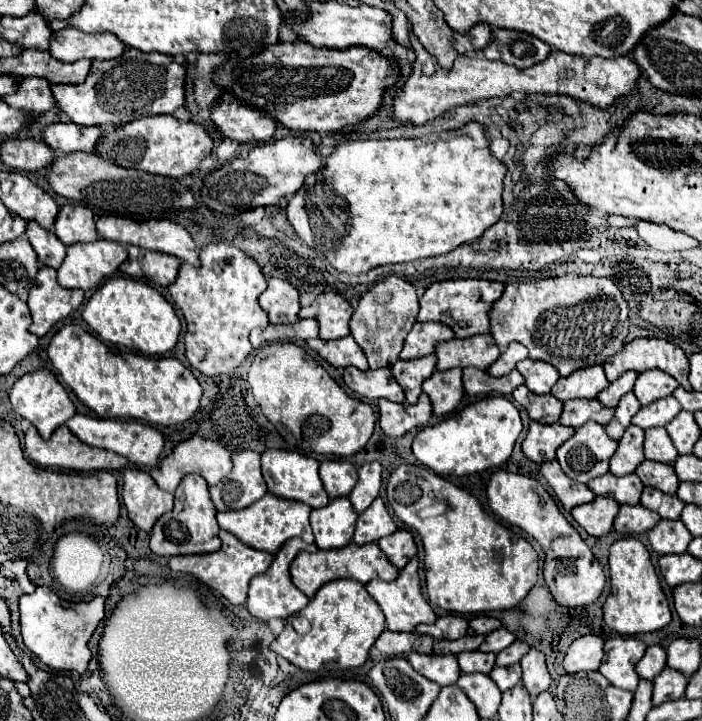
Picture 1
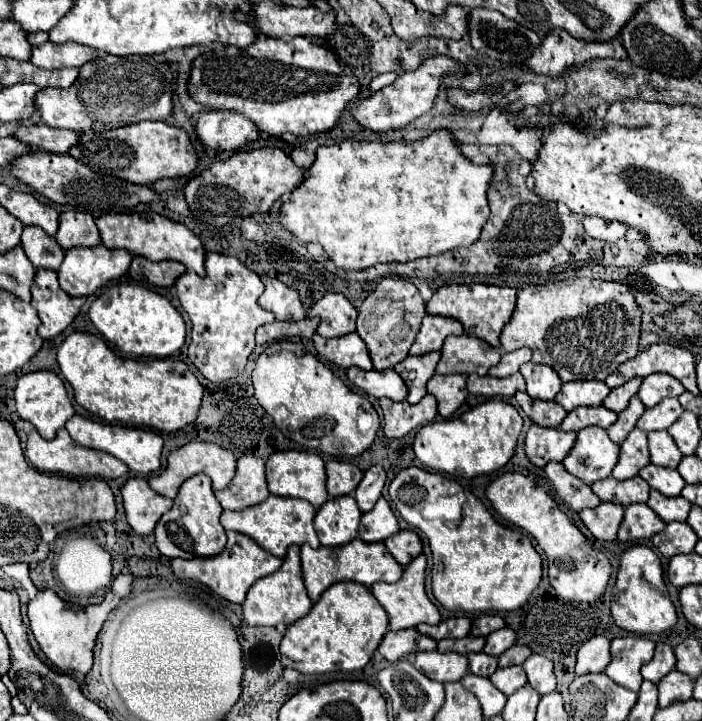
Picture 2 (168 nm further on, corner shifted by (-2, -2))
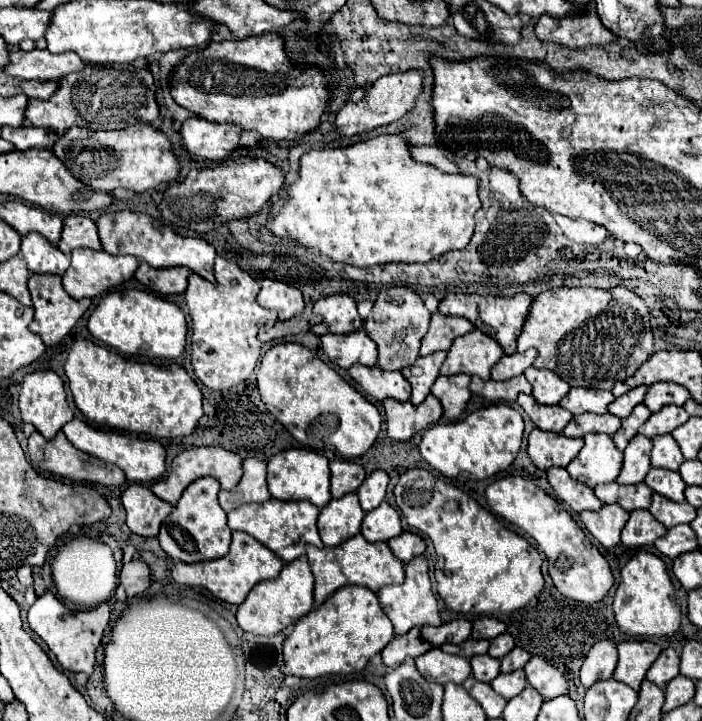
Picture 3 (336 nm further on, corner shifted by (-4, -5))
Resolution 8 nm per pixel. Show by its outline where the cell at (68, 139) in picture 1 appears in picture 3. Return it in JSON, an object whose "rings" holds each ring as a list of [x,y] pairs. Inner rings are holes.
{"rings":[[[22,126],[22,128],[2,128],[2,138],[12,142],[16,150],[28,150],[28,148],[52,148],[54,140],[58,136],[54,132],[48,132],[46,128],[34,128],[34,126]]]}

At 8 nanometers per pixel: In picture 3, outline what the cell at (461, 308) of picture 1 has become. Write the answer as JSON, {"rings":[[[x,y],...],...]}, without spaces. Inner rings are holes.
{"rings":[[[448,294],[440,304],[438,312],[446,316],[462,316],[468,318],[478,330],[492,336],[504,350],[504,354],[516,352],[516,338],[522,330],[522,324],[528,316],[532,296],[516,294],[516,296],[478,296],[478,294]]]}

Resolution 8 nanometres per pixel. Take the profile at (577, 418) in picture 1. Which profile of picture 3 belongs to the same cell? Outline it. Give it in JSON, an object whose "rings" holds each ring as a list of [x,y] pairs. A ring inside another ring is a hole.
{"rings":[[[582,414],[574,416],[568,426],[562,430],[564,436],[568,438],[580,438],[588,432],[604,432],[612,436],[620,428],[620,418],[614,414]]]}

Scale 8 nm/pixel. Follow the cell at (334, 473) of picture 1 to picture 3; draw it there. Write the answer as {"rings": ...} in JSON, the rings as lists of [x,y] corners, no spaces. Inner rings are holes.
{"rings":[[[334,460],[330,462],[330,492],[332,498],[342,498],[360,488],[366,478],[364,468],[350,460]]]}

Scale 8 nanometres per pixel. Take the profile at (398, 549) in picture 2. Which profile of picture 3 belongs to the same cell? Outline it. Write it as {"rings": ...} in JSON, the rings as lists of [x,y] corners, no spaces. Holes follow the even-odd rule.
{"rings":[[[402,532],[400,536],[392,538],[388,542],[392,554],[400,560],[400,562],[410,562],[412,558],[424,554],[426,550],[426,544],[424,540],[418,536],[418,534],[412,534],[412,532]]]}

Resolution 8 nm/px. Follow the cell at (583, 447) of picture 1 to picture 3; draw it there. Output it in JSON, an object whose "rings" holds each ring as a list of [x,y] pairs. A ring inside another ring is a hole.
{"rings":[[[586,434],[584,448],[566,466],[570,476],[590,488],[614,482],[622,468],[622,452],[606,434]]]}

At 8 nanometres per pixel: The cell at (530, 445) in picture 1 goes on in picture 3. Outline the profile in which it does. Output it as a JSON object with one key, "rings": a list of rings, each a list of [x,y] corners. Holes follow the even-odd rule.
{"rings":[[[534,428],[528,436],[528,454],[540,470],[568,466],[582,446],[582,438],[566,438],[556,432],[544,432],[540,428]]]}

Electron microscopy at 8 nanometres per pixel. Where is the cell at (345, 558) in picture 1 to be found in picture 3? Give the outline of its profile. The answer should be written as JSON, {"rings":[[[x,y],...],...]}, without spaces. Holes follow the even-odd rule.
{"rings":[[[356,534],[348,542],[336,548],[316,548],[312,544],[306,546],[306,556],[310,562],[310,570],[316,578],[314,586],[314,606],[320,606],[334,590],[346,584],[360,584],[378,592],[382,586],[388,584],[402,584],[404,582],[404,564],[390,552],[386,542],[366,542],[362,534]]]}

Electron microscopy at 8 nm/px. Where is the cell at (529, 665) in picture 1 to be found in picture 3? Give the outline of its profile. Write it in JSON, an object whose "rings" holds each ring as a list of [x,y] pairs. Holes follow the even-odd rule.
{"rings":[[[532,656],[524,668],[526,680],[534,686],[546,700],[566,694],[566,680],[558,668],[548,664],[542,656]]]}

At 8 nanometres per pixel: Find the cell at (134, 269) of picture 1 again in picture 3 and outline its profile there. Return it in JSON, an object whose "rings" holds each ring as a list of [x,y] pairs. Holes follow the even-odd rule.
{"rings":[[[142,262],[136,270],[136,280],[160,294],[180,294],[188,286],[190,270],[184,266],[170,268],[152,268]]]}

